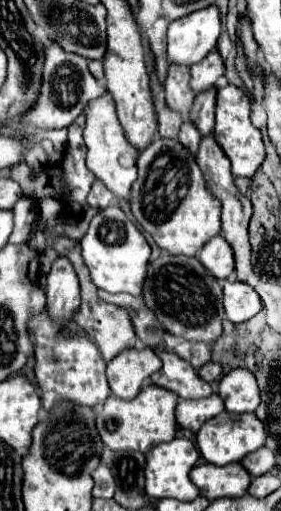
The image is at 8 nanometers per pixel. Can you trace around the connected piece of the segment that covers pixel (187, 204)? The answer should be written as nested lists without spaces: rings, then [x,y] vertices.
[[[157,138],[137,160],[139,178],[131,190],[131,212],[161,250],[193,256],[209,238],[221,232],[219,200],[207,190],[195,156],[177,140]]]

